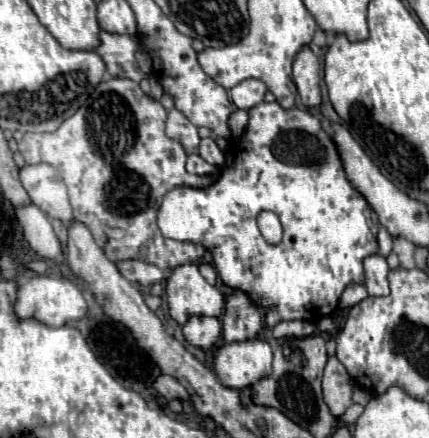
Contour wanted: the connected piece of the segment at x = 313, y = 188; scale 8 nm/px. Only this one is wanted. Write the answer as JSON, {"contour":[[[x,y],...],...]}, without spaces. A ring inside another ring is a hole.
{"contour":[[[277,101],[270,102],[270,104],[268,102],[260,102],[258,106],[250,108],[248,128],[238,140],[234,140],[228,146],[228,150],[226,150],[226,166],[222,166],[220,178],[214,184],[210,184],[208,188],[190,188],[190,186],[174,188],[174,190],[170,190],[164,196],[164,200],[160,204],[160,210],[158,210],[158,228],[160,228],[160,232],[166,238],[172,238],[172,240],[192,242],[192,244],[204,246],[212,254],[214,268],[216,268],[218,276],[222,278],[222,282],[228,288],[232,288],[232,290],[240,290],[240,292],[248,294],[258,306],[262,306],[266,310],[266,320],[264,320],[266,328],[274,328],[278,322],[284,322],[284,320],[308,320],[308,322],[316,324],[320,318],[334,314],[344,288],[350,286],[350,284],[364,284],[364,266],[362,266],[364,258],[368,258],[368,256],[378,252],[376,234],[378,234],[380,226],[376,222],[376,228],[374,228],[374,220],[376,220],[374,210],[370,208],[366,198],[348,180],[348,176],[344,172],[344,164],[342,164],[342,158],[340,158],[340,152],[338,152],[338,146],[332,140],[332,136],[322,130],[320,120],[316,116],[312,116],[310,112],[306,112],[306,110],[300,110],[300,108],[284,110]],[[260,210],[272,210],[274,214],[278,214],[278,218],[282,222],[282,228],[284,228],[284,238],[278,244],[268,244],[262,238],[262,234],[260,234],[260,230],[256,226],[256,214]]]}

